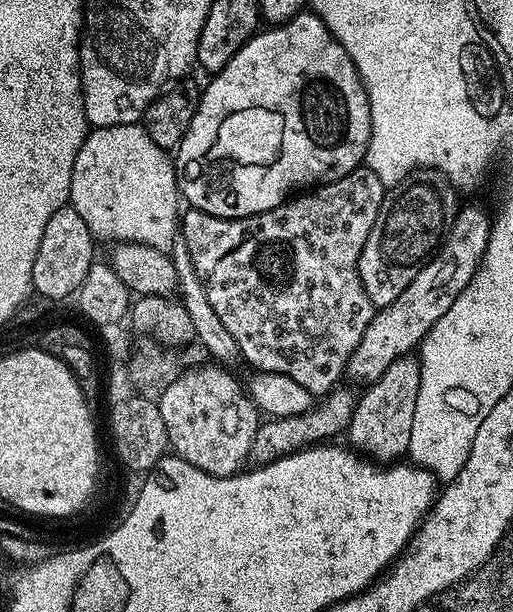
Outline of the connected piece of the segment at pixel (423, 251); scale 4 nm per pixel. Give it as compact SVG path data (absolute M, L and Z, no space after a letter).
M429 171L427 177L429 179L413 177L388 188L375 217L375 225L371 225L371 233L367 233L363 253L359 253L357 272L374 308L391 305L391 301L415 281L415 273L426 267L437 254L457 217L457 188L440 171Z

